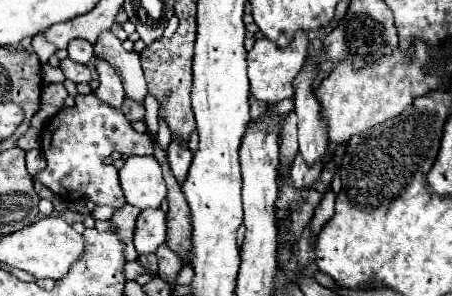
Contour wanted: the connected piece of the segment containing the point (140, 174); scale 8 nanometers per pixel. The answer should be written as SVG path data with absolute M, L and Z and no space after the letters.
M153 155L127 157L119 171L119 179L127 203L139 209L157 209L167 195L161 165Z

